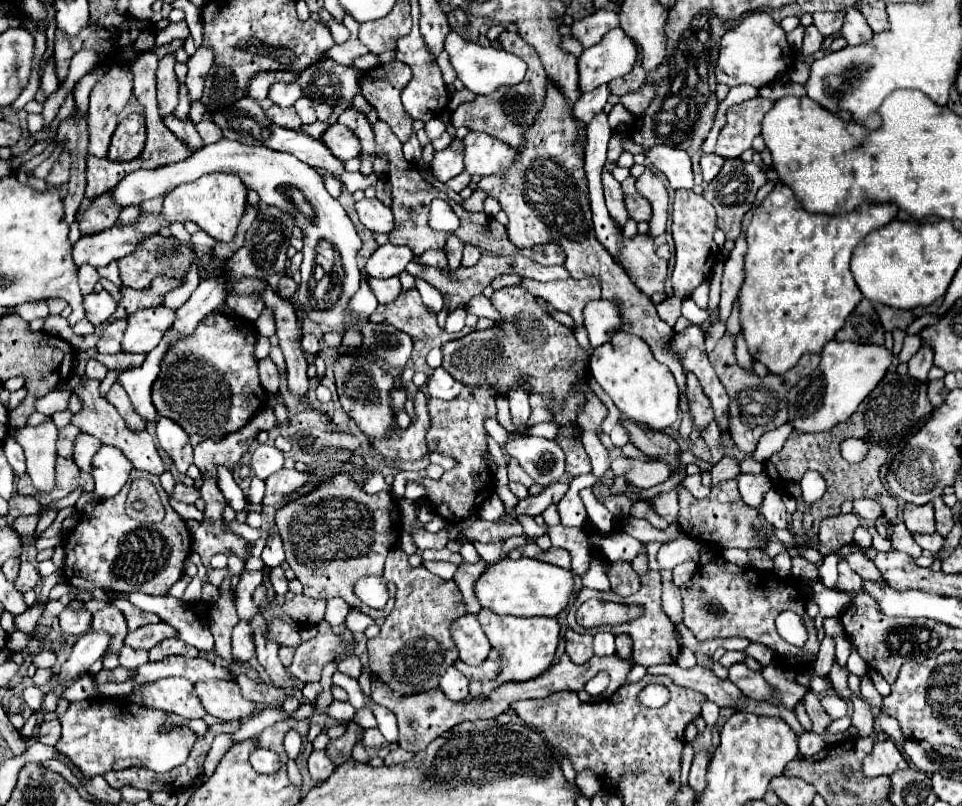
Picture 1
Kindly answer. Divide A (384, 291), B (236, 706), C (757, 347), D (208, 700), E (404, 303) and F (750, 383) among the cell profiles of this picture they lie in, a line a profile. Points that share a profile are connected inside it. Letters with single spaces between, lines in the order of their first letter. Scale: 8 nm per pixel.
A
B D
C
E
F

